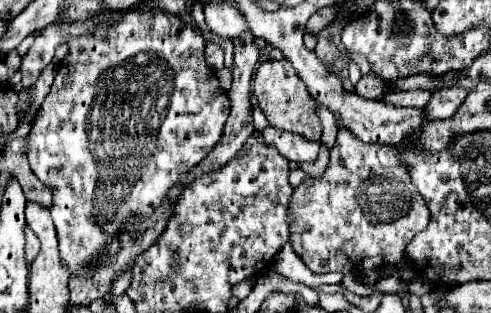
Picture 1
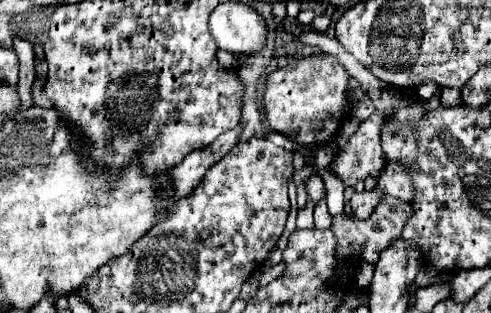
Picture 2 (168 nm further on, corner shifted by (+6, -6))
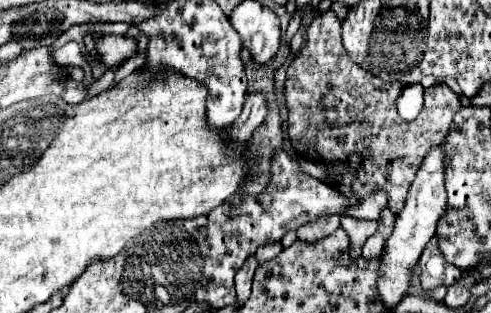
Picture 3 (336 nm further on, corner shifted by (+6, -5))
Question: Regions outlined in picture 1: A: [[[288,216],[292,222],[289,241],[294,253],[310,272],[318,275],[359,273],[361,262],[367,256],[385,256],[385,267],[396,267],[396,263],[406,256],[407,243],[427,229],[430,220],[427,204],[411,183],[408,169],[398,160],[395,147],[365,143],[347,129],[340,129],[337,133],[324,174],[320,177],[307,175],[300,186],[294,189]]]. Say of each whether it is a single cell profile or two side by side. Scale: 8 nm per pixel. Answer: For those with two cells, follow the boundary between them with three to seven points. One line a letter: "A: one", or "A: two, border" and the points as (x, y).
A: one

